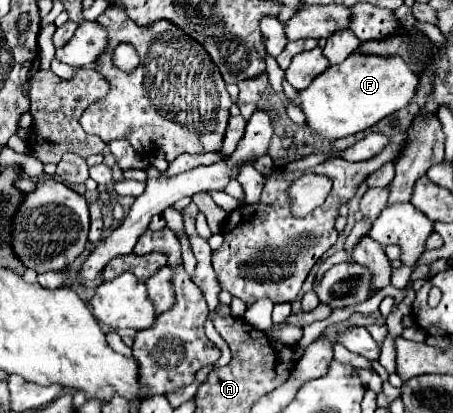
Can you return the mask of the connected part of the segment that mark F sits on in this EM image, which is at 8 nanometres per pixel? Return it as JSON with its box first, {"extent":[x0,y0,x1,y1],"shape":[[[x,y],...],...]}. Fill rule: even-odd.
{"extent":[300,51,420,139],"shape":[[[356,51],[344,63],[328,67],[300,93],[306,125],[328,139],[342,139],[366,131],[380,119],[404,109],[414,97],[418,81],[420,77],[398,55],[382,57]]]}

